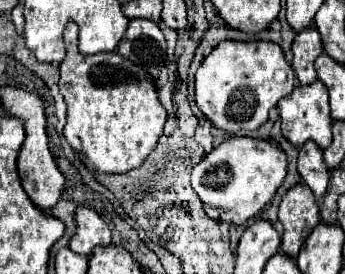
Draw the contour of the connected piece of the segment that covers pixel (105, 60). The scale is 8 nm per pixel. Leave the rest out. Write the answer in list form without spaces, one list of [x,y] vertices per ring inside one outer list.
[[[74,21],[66,25],[64,41],[66,41],[66,57],[60,63],[60,93],[64,95],[64,101],[68,105],[68,121],[64,127],[64,137],[68,145],[80,153],[84,165],[90,171],[126,173],[130,169],[136,169],[154,149],[166,121],[166,109],[156,95],[154,79],[132,61],[120,57],[116,51],[82,55],[78,51],[78,25]]]

